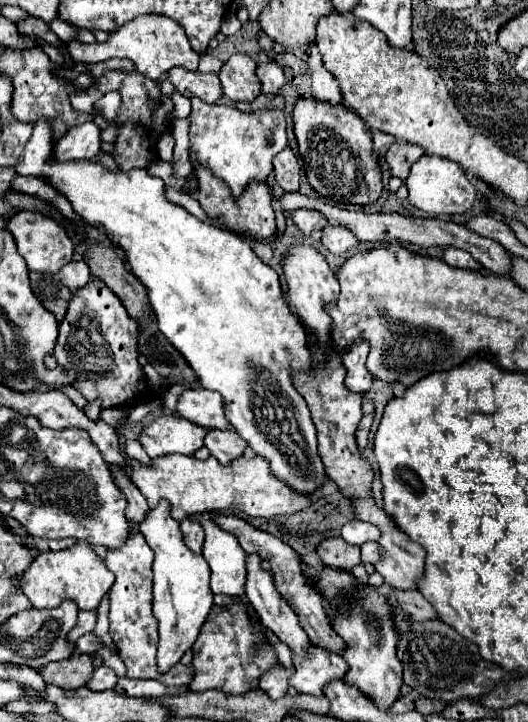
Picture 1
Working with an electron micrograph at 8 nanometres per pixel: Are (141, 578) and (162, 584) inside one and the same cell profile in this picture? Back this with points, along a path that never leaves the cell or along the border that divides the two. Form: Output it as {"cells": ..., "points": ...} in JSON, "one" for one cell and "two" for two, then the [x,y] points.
{"cells":"two","points":[[139,530],[154,553],[152,566],[154,573],[153,615],[158,621],[157,664]]}

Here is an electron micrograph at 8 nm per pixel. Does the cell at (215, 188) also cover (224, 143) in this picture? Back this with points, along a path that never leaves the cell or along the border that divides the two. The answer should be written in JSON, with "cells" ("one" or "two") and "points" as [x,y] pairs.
{"cells":"two","points":[[197,167],[201,166],[202,168],[210,169],[215,177],[222,179],[229,186],[231,195],[236,198],[245,192],[249,183],[257,181]]}

